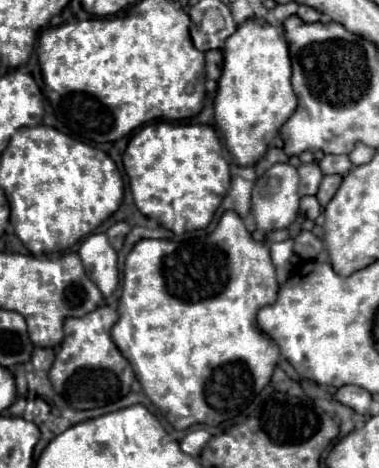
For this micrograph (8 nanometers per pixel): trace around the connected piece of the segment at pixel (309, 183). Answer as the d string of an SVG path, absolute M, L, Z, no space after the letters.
M311 162L311 164L301 164L297 170L299 170L299 194L301 196L317 194L319 184L323 180L323 172L319 170L319 166Z

